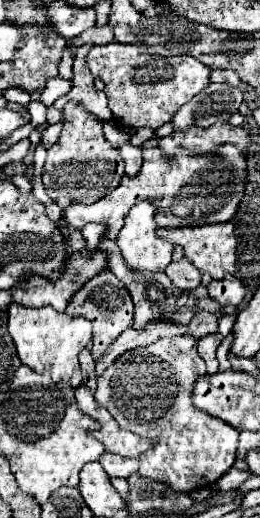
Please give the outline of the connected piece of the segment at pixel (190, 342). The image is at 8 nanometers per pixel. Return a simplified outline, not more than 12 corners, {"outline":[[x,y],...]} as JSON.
{"outline":[[196,339],[122,353],[96,401],[156,445],[138,475],[192,493],[236,461],[238,431],[196,409]]}

